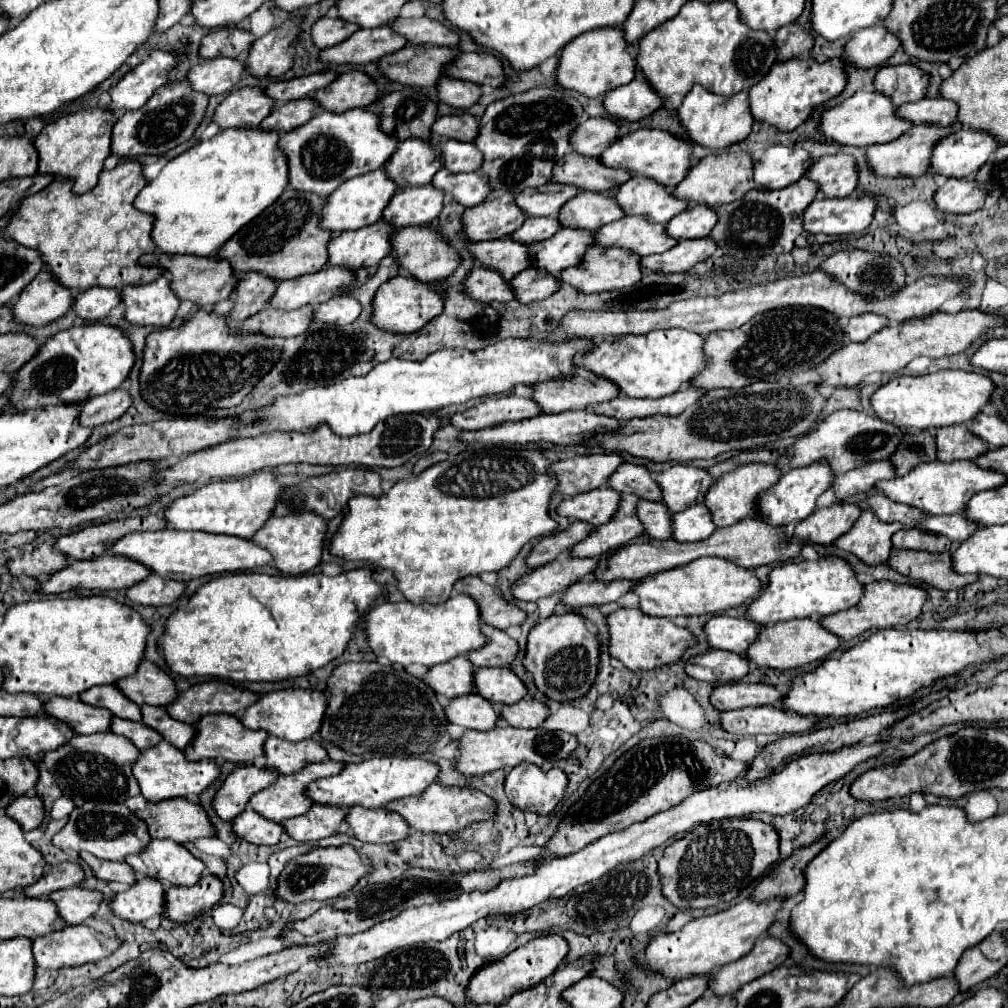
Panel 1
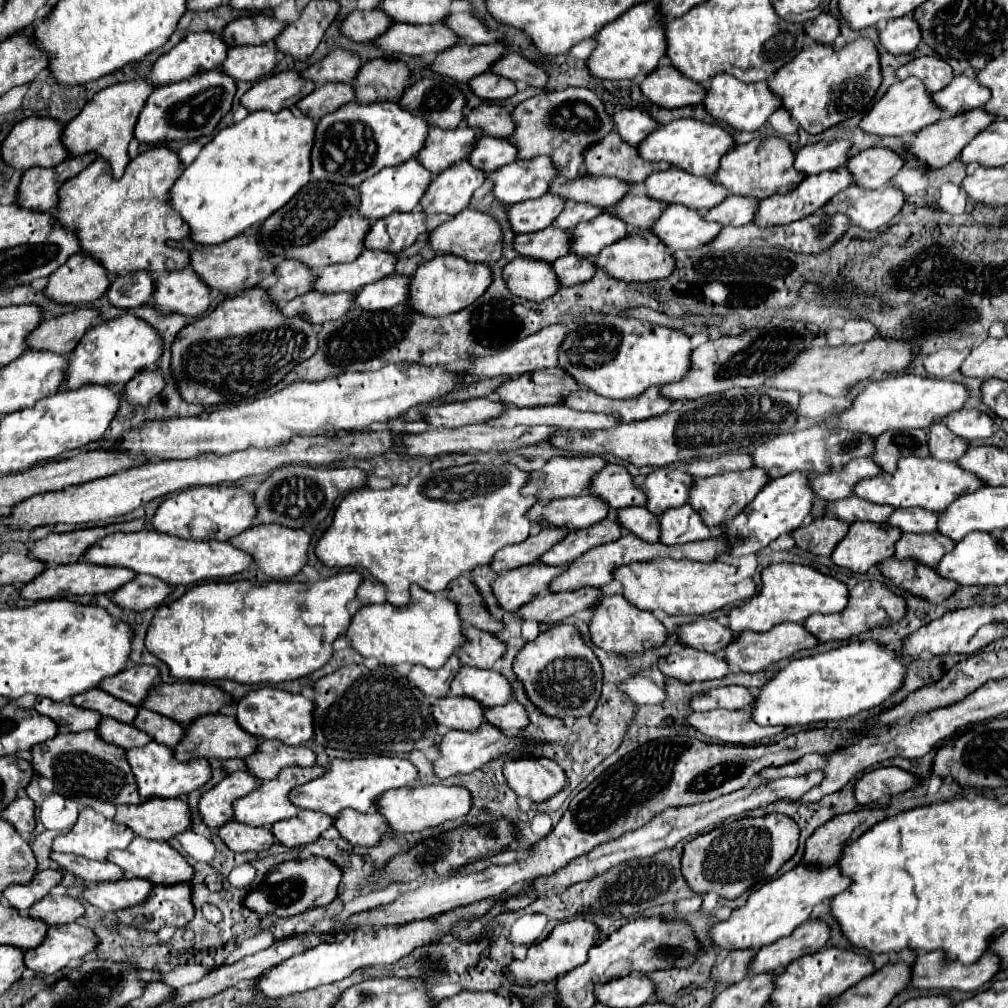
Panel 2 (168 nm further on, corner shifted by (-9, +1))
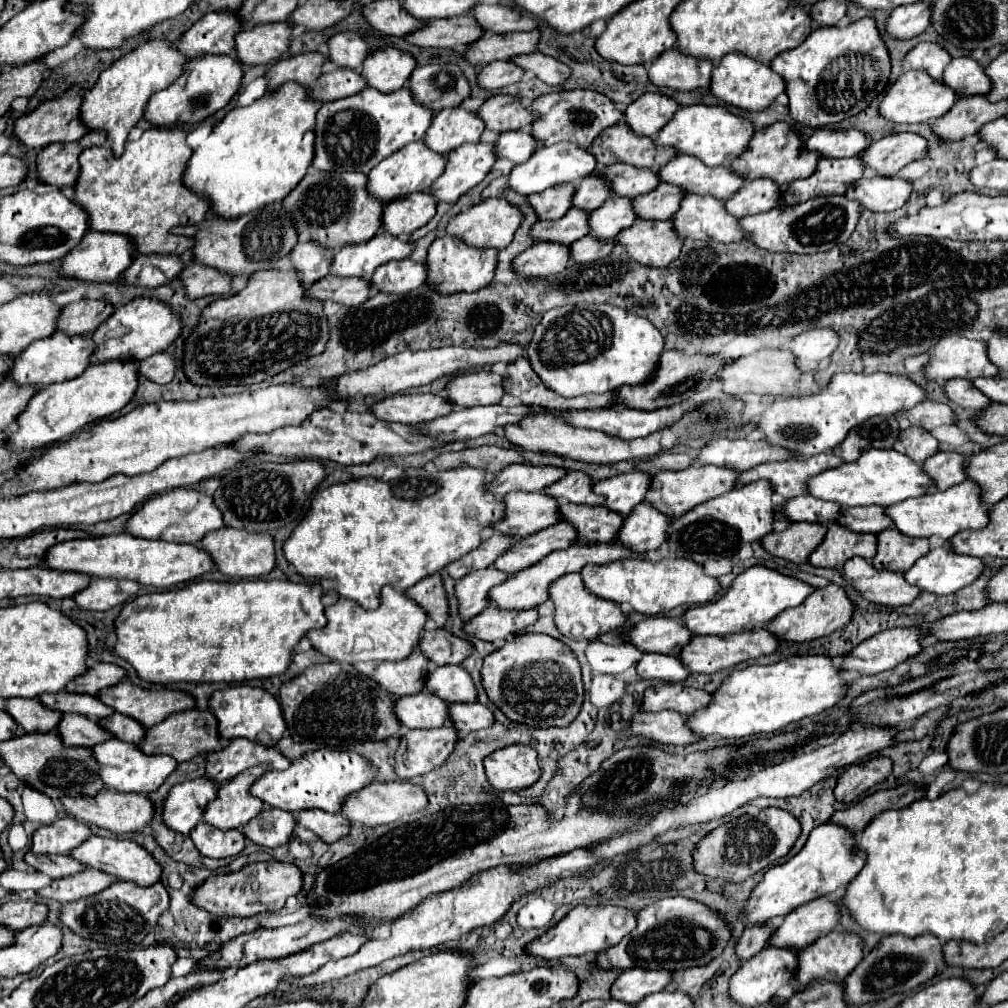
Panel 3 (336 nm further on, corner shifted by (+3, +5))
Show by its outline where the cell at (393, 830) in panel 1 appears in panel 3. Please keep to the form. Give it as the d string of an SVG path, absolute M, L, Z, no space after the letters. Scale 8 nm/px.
M316 809L298 811L296 813L296 825L310 829L326 843L334 843L340 837L348 835L348 831L350 831L350 821L346 817L342 817L340 813L332 815L332 813L316 811Z

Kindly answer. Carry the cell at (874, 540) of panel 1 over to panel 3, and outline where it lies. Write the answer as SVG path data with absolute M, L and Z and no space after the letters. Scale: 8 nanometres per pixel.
M830 525L824 541L808 557L814 567L840 569L854 555L872 559L876 555L876 535L872 533L852 533L840 525Z

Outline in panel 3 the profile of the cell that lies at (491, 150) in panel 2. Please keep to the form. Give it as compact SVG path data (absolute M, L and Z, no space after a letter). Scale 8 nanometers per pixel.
M518 129L518 131L508 131L500 135L500 141L496 145L496 155L512 159L514 163L524 163L530 159L534 151L540 151L544 143L538 143L538 139L532 137L532 133Z

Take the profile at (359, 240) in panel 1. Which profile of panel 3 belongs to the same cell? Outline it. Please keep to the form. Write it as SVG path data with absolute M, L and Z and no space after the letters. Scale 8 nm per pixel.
M420 191L418 195L406 195L406 199L384 205L384 229L396 237L404 237L424 227L434 215L436 199Z

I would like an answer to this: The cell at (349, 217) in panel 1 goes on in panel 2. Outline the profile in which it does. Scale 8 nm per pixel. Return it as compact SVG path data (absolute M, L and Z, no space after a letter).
M410 159L406 163L400 163L398 167L386 167L378 175L366 179L358 191L360 191L360 205L358 213L370 221L388 217L392 213L408 213L418 209L418 201L422 199L426 187L432 181L432 173L426 171L416 159Z

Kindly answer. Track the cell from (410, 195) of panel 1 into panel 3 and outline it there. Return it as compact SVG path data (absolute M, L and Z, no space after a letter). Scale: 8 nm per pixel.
M464 143L462 147L456 147L454 151L448 153L448 165L446 171L432 183L430 195L434 195L438 201L458 201L460 195L476 187L494 167L496 157L494 157L494 143Z

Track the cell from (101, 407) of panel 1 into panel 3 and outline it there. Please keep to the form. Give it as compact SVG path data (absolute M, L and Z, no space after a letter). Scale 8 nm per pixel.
M162 351L140 361L140 375L152 379L154 383L170 383L174 379L174 371L176 359L172 351Z

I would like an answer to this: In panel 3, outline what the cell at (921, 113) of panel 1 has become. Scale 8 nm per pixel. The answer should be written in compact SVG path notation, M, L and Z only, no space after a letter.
M972 57L952 59L944 71L944 79L958 95L988 93L992 89L990 77L986 75L984 67Z

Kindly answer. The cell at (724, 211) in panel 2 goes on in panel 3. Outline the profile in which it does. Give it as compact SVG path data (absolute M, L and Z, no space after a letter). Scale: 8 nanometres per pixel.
M772 179L748 181L746 187L742 187L732 199L726 201L726 209L736 217L770 211L778 205L782 191L784 187L780 187Z

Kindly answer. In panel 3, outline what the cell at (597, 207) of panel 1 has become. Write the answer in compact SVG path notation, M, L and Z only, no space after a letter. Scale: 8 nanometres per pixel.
M660 183L654 191L634 197L634 209L638 211L640 219L658 219L668 221L674 219L674 211L678 211L678 203L682 203L682 191L680 187L674 187L670 183Z

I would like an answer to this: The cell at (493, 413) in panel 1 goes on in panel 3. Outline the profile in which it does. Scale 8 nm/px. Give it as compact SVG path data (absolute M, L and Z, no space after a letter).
M398 393L370 405L370 413L374 413L378 419L402 425L420 425L450 411L452 405L444 397L432 393Z

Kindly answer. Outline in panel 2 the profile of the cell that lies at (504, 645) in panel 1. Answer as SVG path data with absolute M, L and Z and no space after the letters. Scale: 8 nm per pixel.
M468 625L464 629L464 635L468 637L468 643L458 651L462 665L486 669L486 667L492 667L506 653L506 643L500 641L494 633L486 633Z

